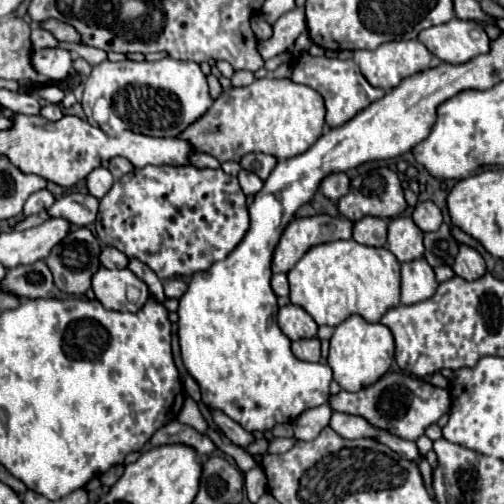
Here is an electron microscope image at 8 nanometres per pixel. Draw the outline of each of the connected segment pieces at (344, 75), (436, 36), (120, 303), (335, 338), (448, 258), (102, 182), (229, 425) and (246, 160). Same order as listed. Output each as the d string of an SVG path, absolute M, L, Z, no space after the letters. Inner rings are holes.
M308 53L300 55L292 65L292 81L302 83L318 91L326 105L326 125L340 127L350 121L356 113L366 109L366 105L382 98L385 92L371 86L352 59L328 59L328 57L312 57Z
M450 19L448 23L420 31L418 41L444 63L466 63L490 51L490 39L474 21Z
M100 267L92 277L92 291L94 291L96 299L106 309L112 309L112 311L136 311L148 299L148 285L142 279L138 279L134 273L130 273L130 269ZM130 285L140 289L140 293L142 293L136 305L130 305L126 301L126 287L130 287Z
M350 315L334 329L334 335L330 339L328 365L332 367L334 381L340 385L340 389L358 391L372 385L390 369L392 359L394 359L394 337L386 325L368 323L360 315Z
M442 223L438 231L424 233L424 259L432 267L440 265L452 265L454 257L458 255L458 241L450 235L450 227Z
M96 167L96 169L86 177L88 191L90 191L90 195L94 195L96 199L102 199L102 197L110 191L112 183L114 183L114 177L112 177L112 173L110 173L108 169L104 169L104 167Z
M212 411L212 417L214 417L214 423L220 427L220 431L222 431L234 445L248 447L248 445L252 445L252 443L256 441L252 433L244 431L236 421L232 421L230 417L226 417L222 411Z
M250 153L250 155L242 157L242 161L240 161L242 169L256 173L258 177L262 177L262 181L268 179L268 175L274 171L276 163L278 163L276 157L272 157L272 155L264 155L264 153Z

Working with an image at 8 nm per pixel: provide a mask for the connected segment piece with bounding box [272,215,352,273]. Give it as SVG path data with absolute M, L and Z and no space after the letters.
M314 215L314 217L296 217L284 229L280 243L274 249L272 273L288 273L298 259L314 245L328 243L336 239L352 237L352 221L344 217Z

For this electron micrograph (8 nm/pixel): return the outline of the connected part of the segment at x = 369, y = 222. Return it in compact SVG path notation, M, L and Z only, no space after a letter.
M362 217L354 223L354 241L370 247L386 245L386 229L388 223L378 217Z

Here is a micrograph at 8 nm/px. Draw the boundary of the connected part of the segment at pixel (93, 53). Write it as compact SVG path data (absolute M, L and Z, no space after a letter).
M59 42L59 47L77 53L92 66L107 59L107 53L102 49L67 42Z

